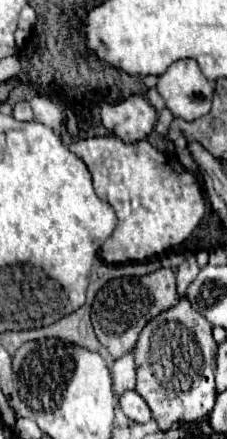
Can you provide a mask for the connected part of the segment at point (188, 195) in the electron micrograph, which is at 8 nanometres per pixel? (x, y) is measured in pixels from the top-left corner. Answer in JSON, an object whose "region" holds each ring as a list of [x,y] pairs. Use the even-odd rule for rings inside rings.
{"region":[[[117,136],[87,138],[69,146],[89,168],[95,194],[115,210],[119,224],[103,242],[101,256],[107,264],[141,262],[187,240],[205,218],[203,188],[193,172],[169,158],[147,140],[125,144]]]}

